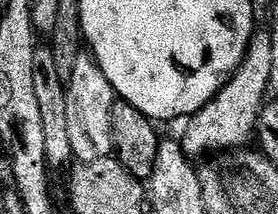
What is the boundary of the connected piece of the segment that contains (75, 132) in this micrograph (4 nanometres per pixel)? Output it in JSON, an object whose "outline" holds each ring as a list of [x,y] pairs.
{"outline":[[[82,56],[74,64],[74,76],[66,83],[66,113],[70,132],[70,144],[77,163],[93,162],[107,158],[113,153],[112,148],[112,109],[118,100],[116,90],[106,80],[106,72],[91,56]]]}

